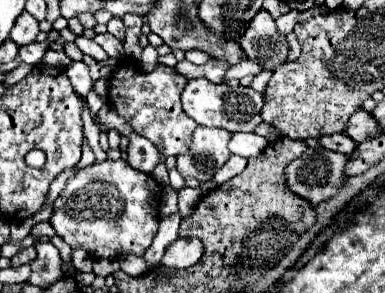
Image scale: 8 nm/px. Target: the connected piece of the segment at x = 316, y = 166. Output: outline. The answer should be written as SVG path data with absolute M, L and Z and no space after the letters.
M307 148L301 158L285 168L285 186L311 206L317 206L317 202L331 198L341 188L345 164L345 154Z

